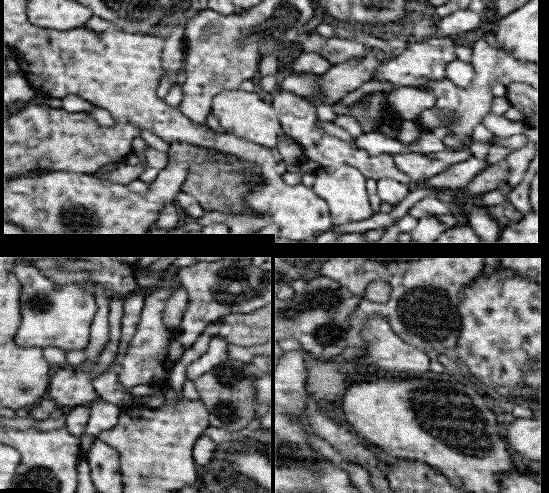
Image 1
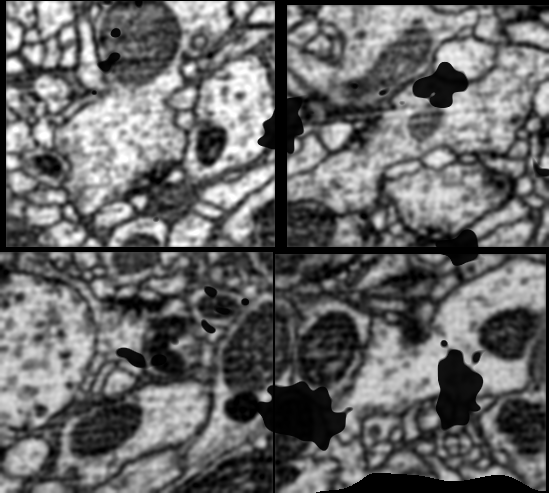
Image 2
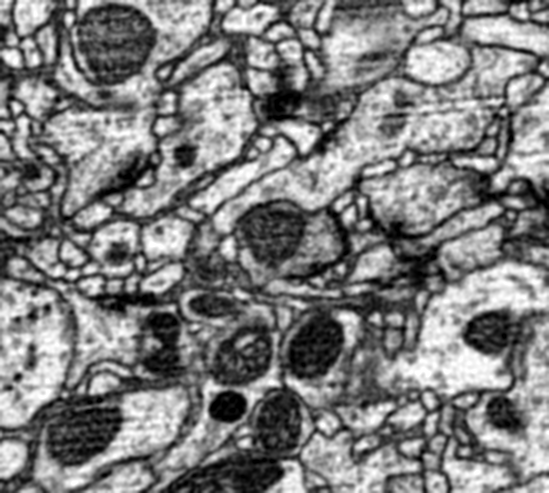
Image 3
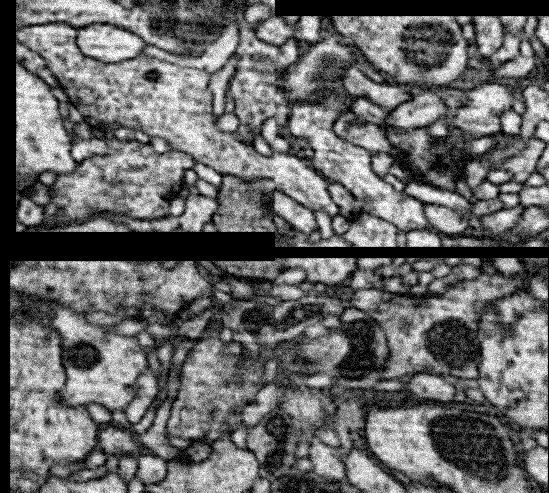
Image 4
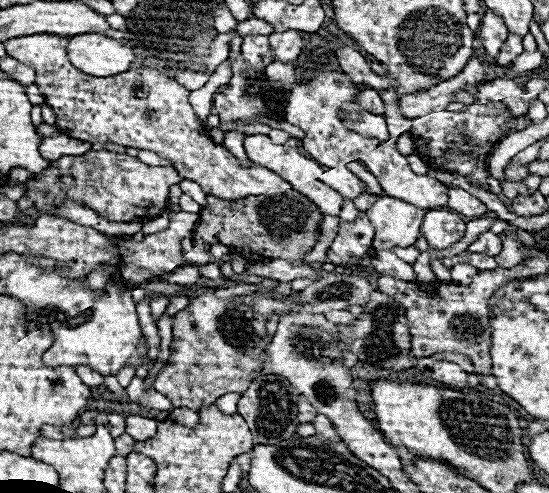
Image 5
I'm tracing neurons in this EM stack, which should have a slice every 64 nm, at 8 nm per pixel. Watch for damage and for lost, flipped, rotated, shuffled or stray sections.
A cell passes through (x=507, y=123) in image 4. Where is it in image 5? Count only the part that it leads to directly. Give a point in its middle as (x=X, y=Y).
(x=537, y=111)

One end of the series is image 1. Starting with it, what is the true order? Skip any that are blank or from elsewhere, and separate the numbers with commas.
1, 4, 5, 3, 2

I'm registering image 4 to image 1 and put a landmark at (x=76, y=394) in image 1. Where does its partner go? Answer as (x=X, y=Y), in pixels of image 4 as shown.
(x=122, y=446)

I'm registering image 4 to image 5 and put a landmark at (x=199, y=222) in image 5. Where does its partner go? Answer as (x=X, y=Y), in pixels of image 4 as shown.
(x=217, y=207)

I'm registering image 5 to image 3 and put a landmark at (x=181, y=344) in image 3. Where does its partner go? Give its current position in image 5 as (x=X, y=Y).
(x=375, y=331)

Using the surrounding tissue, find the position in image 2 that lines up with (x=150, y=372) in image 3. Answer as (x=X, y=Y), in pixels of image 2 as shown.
(x=166, y=371)

